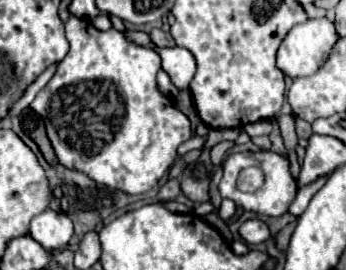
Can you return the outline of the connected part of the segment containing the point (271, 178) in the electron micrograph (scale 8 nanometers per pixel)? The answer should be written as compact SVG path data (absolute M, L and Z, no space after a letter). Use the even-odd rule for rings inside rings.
M255 151L255 153L235 153L235 155L229 155L225 159L223 179L219 183L219 191L221 191L221 197L227 197L227 199L235 201L237 205L241 205L247 211L255 211L259 215L279 217L287 211L287 207L295 199L297 185L295 185L295 179L291 177L291 173L289 173L289 161L285 157L281 157L273 151ZM245 167L259 167L265 173L265 183L263 183L261 189L257 189L253 193L243 193L243 191L237 189L237 177L239 177L241 169L245 169Z

